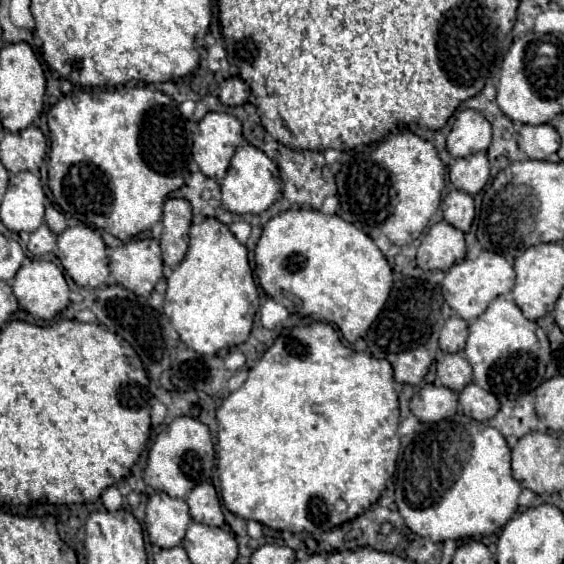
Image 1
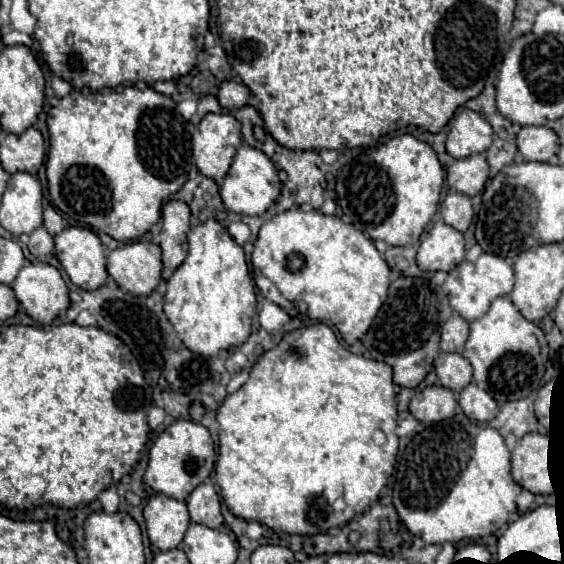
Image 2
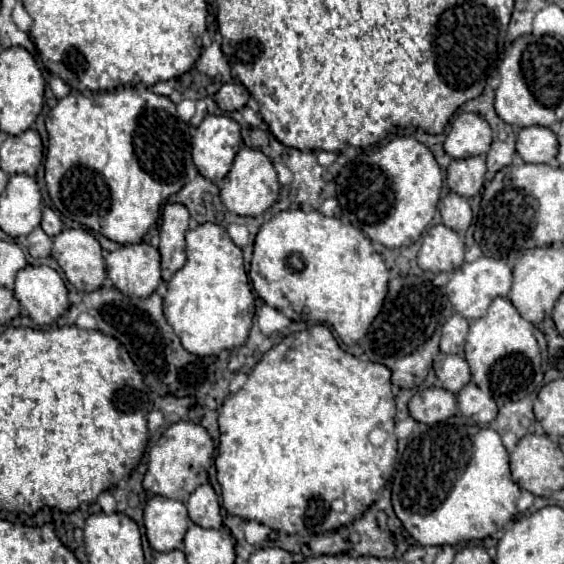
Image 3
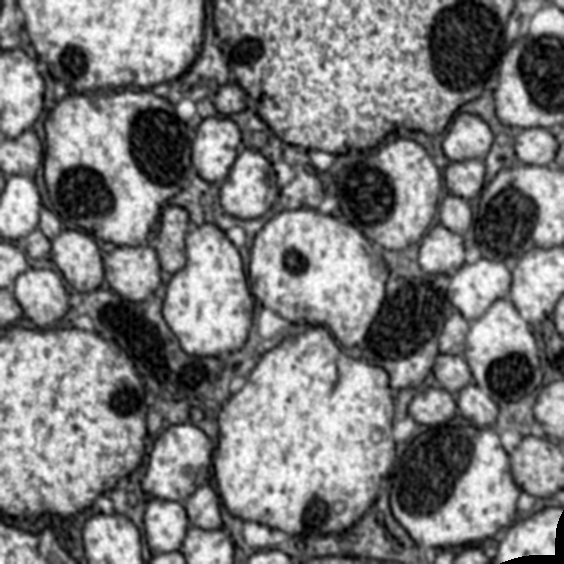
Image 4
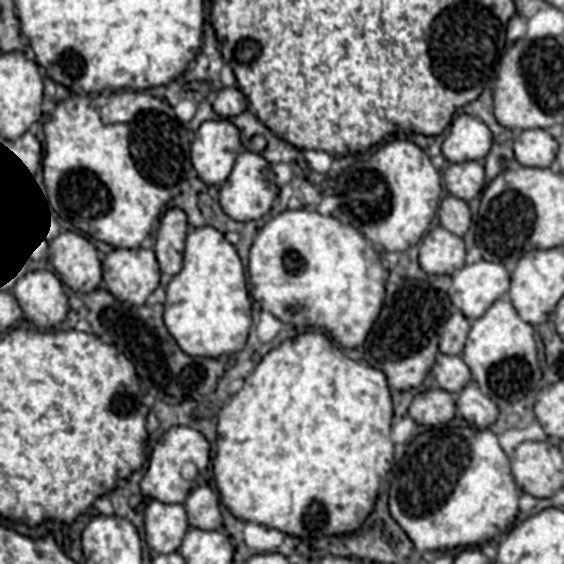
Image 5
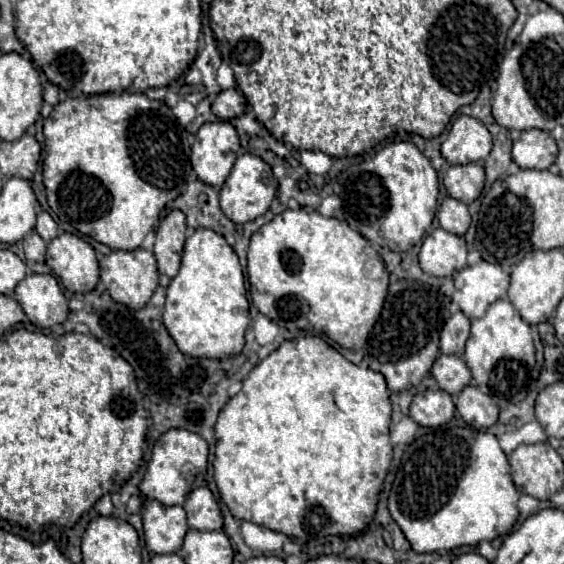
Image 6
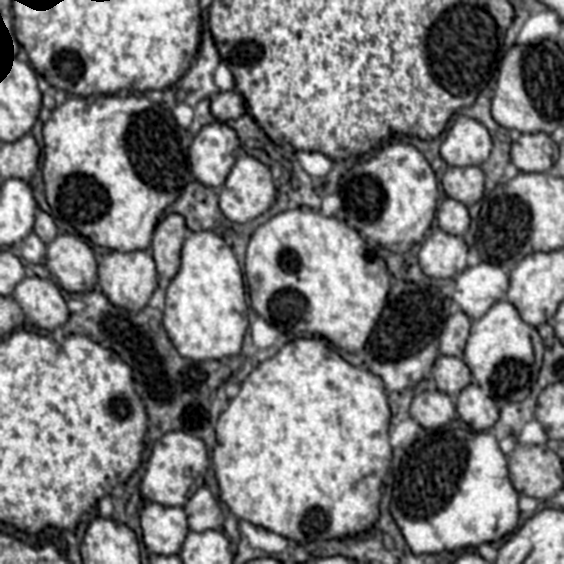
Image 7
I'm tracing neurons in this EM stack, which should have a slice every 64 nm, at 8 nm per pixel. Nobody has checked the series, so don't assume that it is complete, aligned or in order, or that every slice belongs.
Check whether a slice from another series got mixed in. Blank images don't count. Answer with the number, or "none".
none

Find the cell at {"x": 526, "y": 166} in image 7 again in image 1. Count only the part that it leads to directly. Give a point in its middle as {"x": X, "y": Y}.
{"x": 540, "y": 142}

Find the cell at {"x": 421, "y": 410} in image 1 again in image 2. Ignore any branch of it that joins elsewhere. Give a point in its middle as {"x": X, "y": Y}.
{"x": 433, "y": 404}

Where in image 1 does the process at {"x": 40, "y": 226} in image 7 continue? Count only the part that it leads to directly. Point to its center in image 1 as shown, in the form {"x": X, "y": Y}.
{"x": 58, "y": 223}

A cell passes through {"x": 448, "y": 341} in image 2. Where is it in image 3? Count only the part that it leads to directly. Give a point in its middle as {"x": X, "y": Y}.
{"x": 454, "y": 333}

